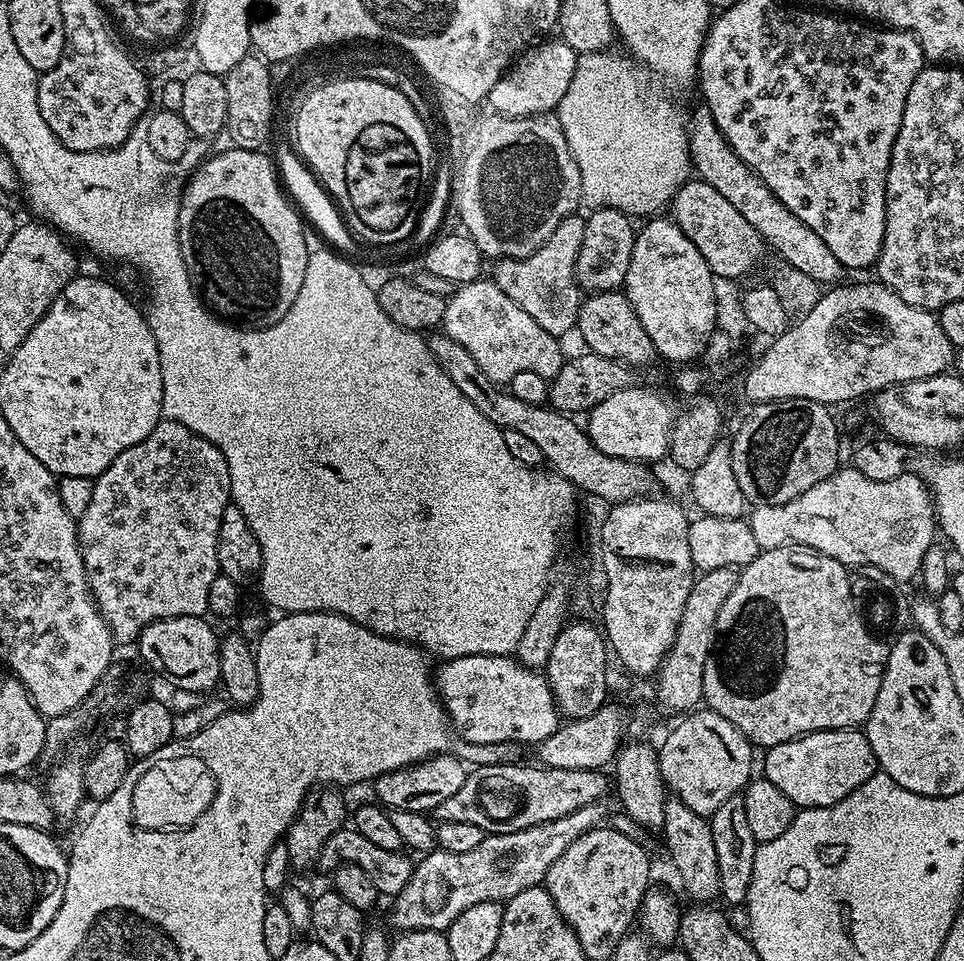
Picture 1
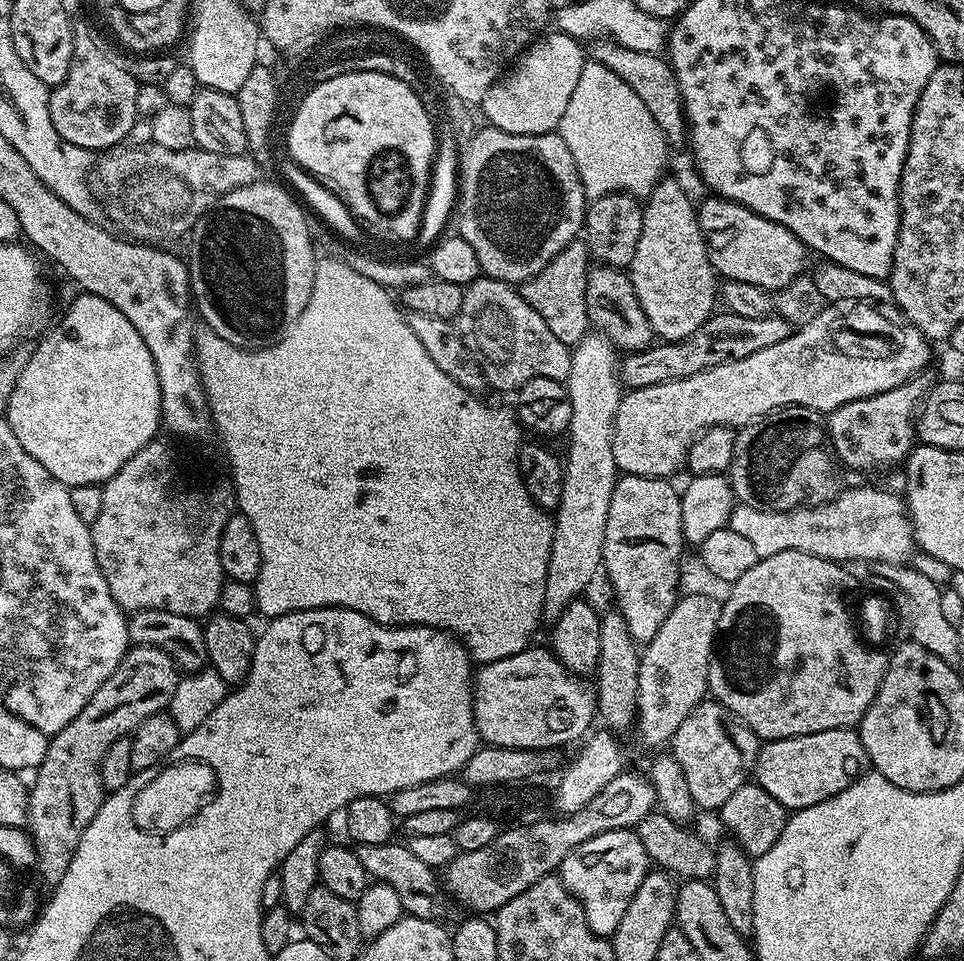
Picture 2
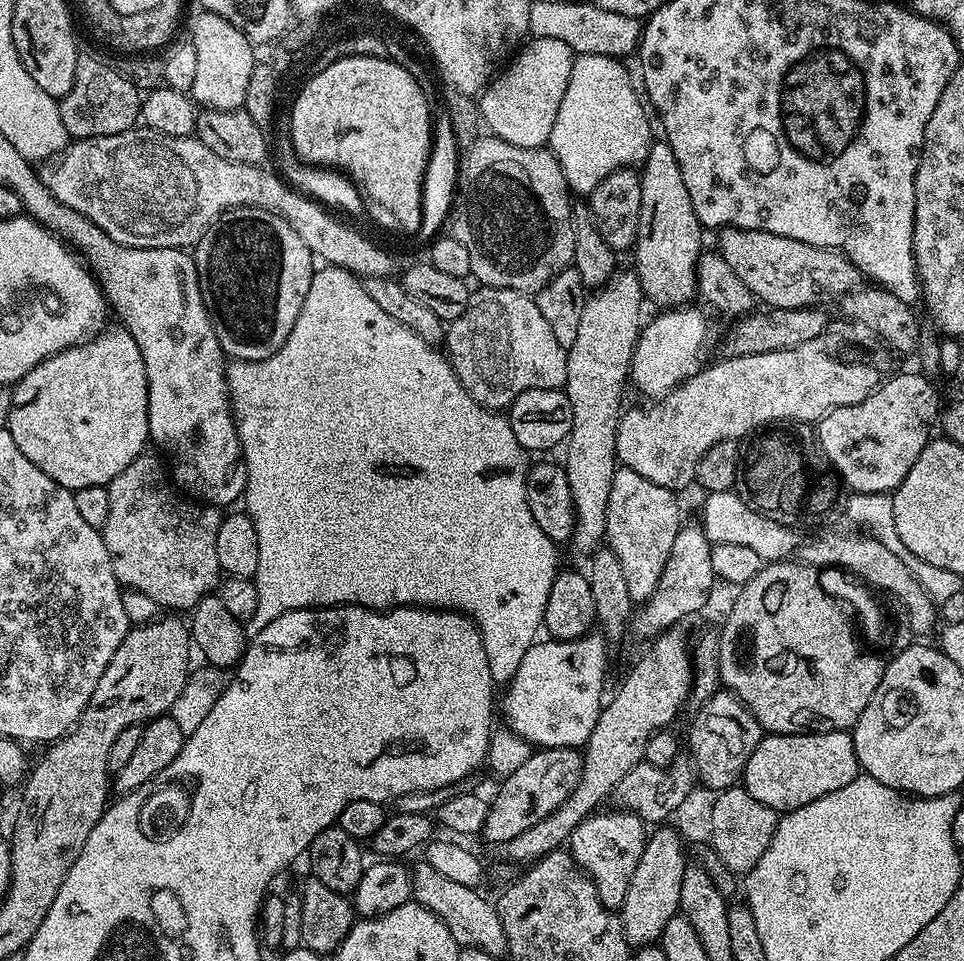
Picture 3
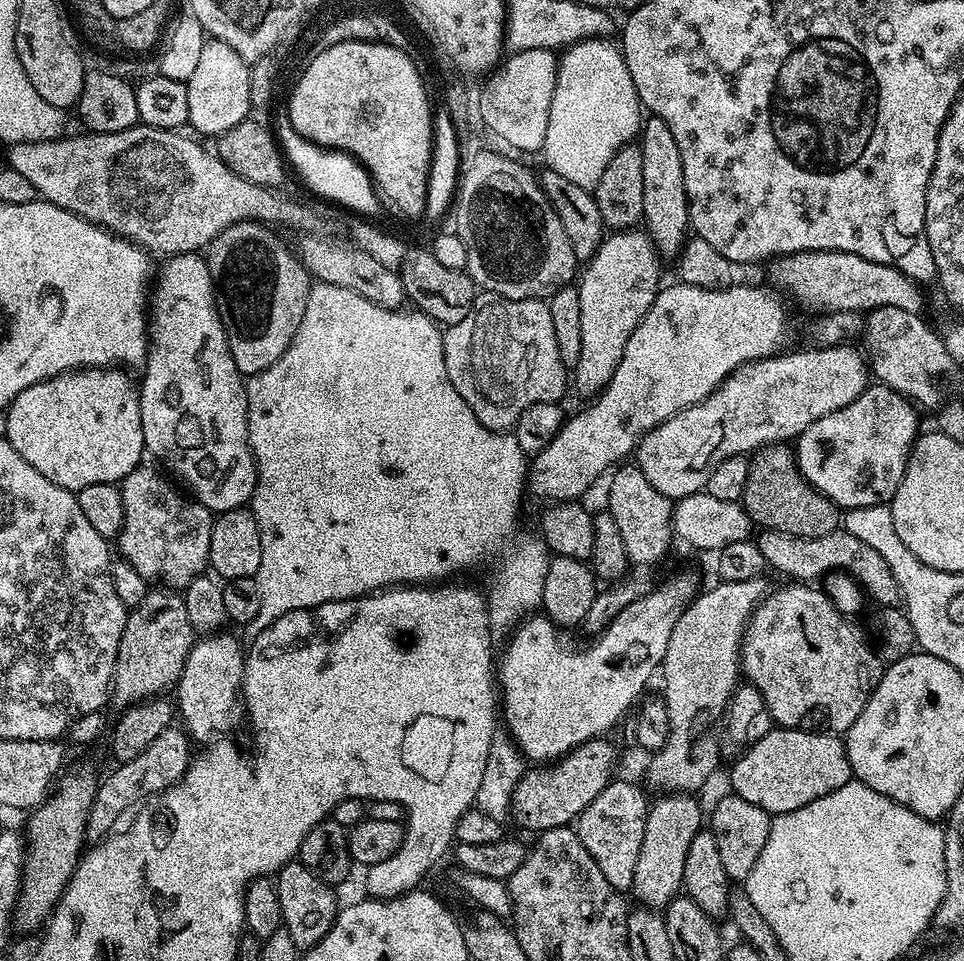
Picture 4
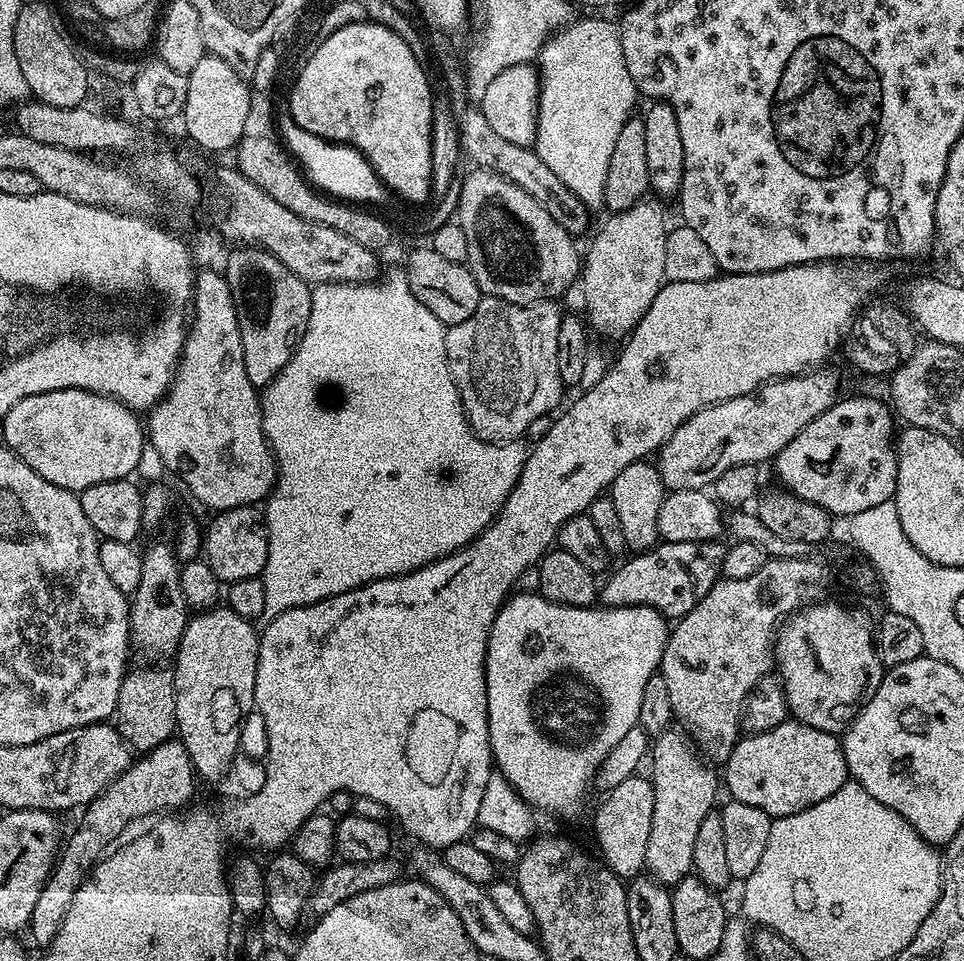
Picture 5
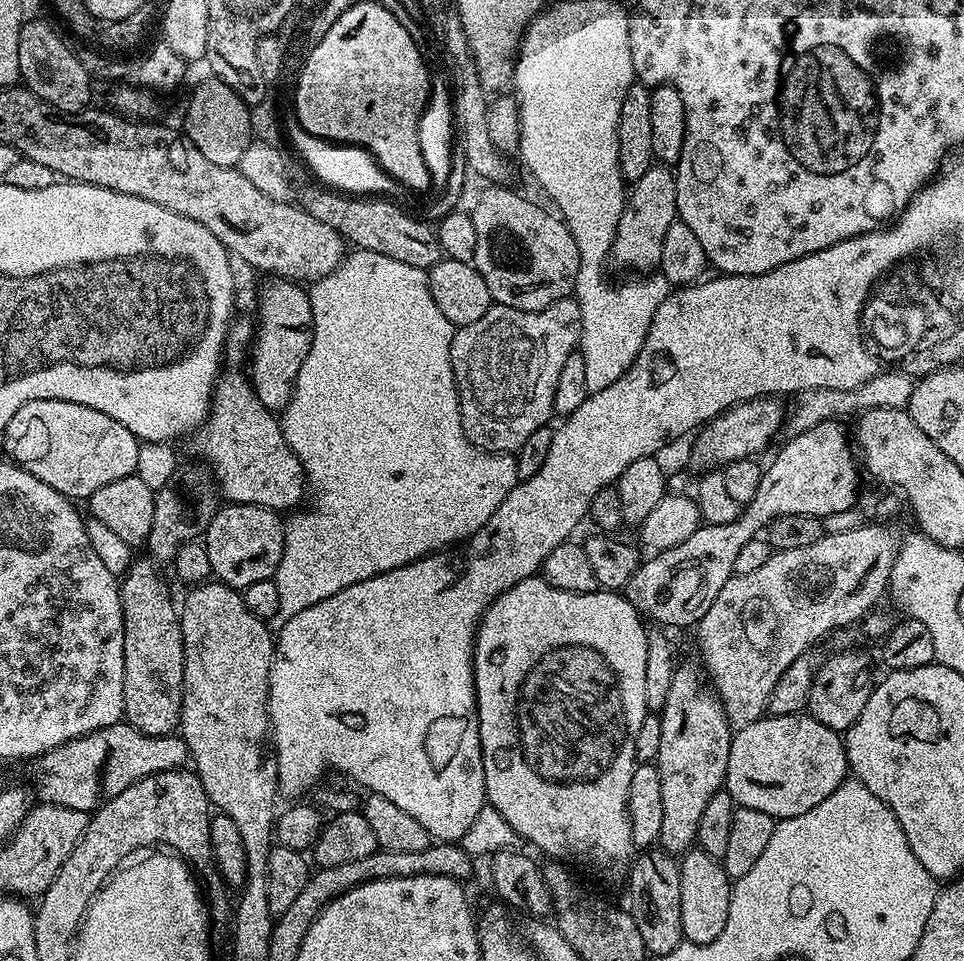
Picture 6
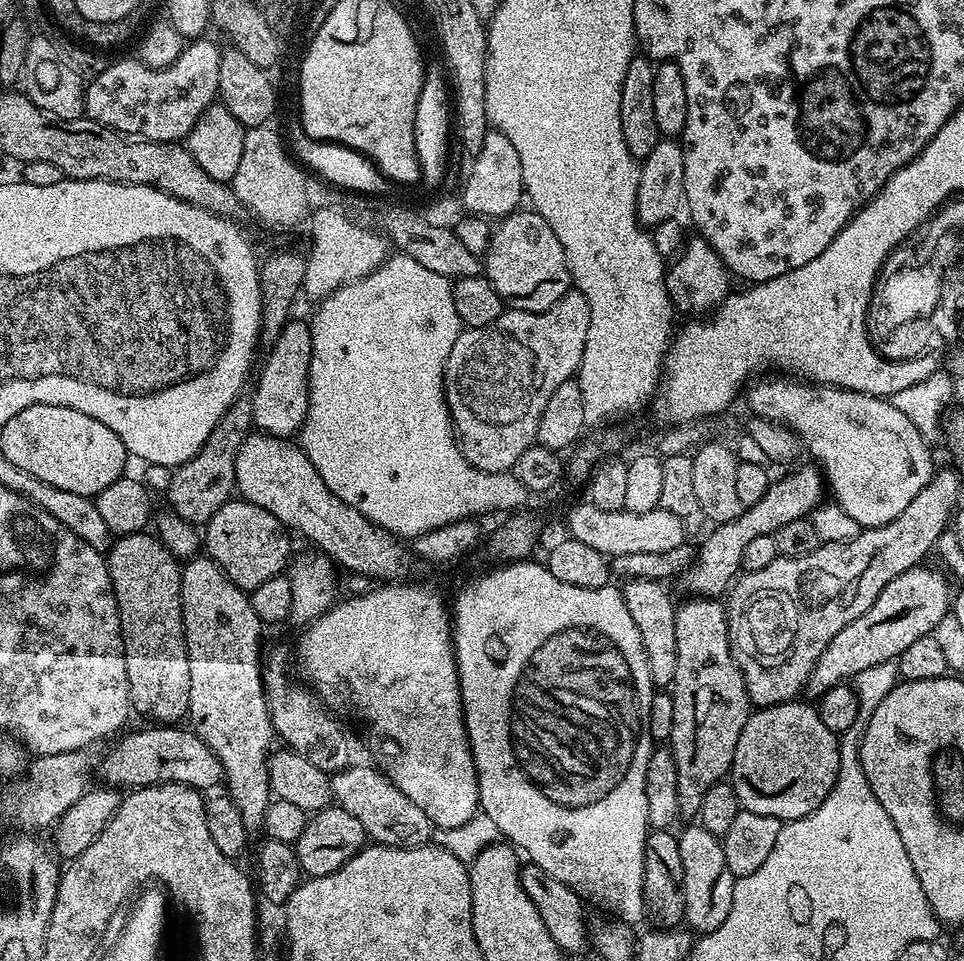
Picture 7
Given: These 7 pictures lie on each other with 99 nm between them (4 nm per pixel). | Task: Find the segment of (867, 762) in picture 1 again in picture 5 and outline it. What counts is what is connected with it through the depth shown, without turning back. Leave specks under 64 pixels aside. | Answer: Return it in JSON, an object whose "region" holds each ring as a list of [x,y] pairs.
{"region":[[[791,718],[774,726],[774,730],[753,732],[737,739],[728,763],[722,768],[722,780],[731,799],[746,802],[746,806],[758,806],[758,810],[773,818],[798,814],[822,802],[822,798],[830,798],[830,794],[837,792],[848,779],[843,743],[831,732],[823,732]]]}

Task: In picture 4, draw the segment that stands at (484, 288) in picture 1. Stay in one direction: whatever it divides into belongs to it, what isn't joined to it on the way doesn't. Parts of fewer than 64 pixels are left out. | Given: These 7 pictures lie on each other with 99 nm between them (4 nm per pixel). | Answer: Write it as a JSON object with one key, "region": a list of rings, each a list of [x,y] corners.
{"region":[[[481,291],[466,318],[443,329],[444,365],[454,390],[462,394],[466,406],[474,410],[474,418],[495,432],[515,429],[528,408],[535,404],[563,401],[564,391],[570,388],[570,372],[558,358],[558,338],[554,338],[554,321],[542,300],[511,300],[493,292]]]}

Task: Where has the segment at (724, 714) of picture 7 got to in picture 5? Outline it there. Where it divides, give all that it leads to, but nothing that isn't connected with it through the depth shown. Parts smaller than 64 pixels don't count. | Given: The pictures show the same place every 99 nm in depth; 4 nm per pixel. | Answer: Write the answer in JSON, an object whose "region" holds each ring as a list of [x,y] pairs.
{"region":[[[683,731],[680,732],[663,732],[650,744],[654,822],[650,826],[650,846],[646,846],[646,872],[665,886],[674,886],[682,882],[682,878],[693,875],[694,842],[698,839],[698,826],[702,826],[702,818],[706,818],[706,814],[710,814],[717,807],[717,769],[711,763],[703,764],[692,750],[693,741]]]}

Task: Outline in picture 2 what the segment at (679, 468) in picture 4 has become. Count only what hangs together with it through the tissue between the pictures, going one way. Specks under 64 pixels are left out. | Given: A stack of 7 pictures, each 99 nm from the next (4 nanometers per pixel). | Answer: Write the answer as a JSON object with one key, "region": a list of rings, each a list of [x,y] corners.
{"region":[[[855,300],[832,302],[816,318],[782,338],[782,342],[766,346],[766,350],[758,350],[758,354],[750,354],[750,358],[722,362],[722,366],[710,366],[710,370],[690,374],[690,378],[625,391],[621,395],[612,430],[617,469],[630,476],[672,478],[679,468],[685,467],[688,451],[697,436],[714,426],[736,430],[776,408],[788,408],[792,404],[830,414],[846,402],[904,387],[904,383],[927,369],[924,367],[932,356],[933,345],[913,324],[895,324],[880,312],[883,311],[879,307],[861,307]]]}

